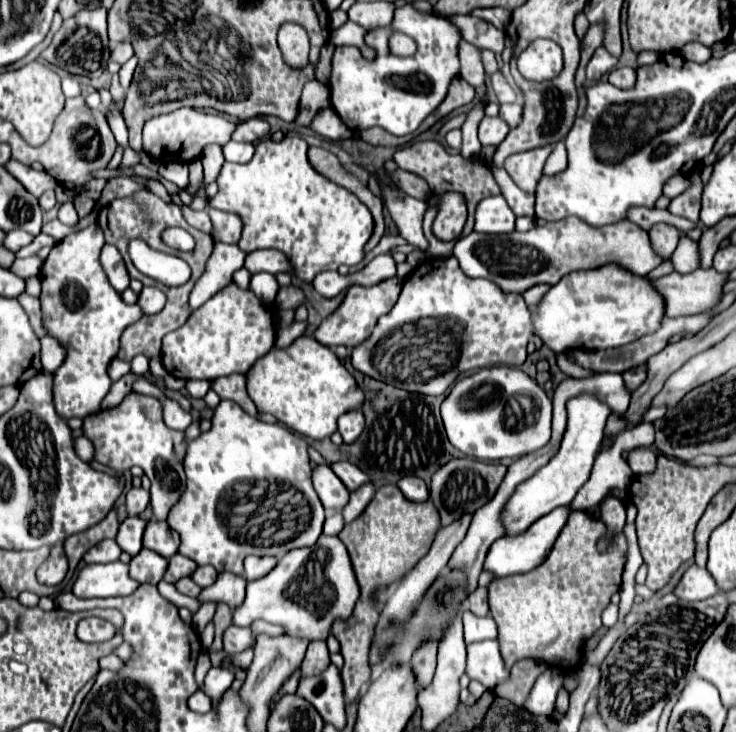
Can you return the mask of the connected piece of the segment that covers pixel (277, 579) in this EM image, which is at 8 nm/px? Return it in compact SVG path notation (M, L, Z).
M320 536L312 548L298 548L288 552L284 558L278 560L276 568L260 580L248 582L246 586L246 600L242 606L232 610L232 624L240 628L250 628L256 620L266 620L268 624L278 624L286 628L290 636L308 636L308 640L326 640L330 634L332 620L350 616L352 608L360 596L356 588L356 576L352 572L352 564L348 560L348 552L338 536Z

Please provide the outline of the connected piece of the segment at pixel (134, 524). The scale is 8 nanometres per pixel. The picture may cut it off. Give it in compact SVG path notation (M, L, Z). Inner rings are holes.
M126 518L120 524L120 532L116 536L116 542L120 548L132 556L136 556L142 550L142 538L144 538L146 522L142 518Z

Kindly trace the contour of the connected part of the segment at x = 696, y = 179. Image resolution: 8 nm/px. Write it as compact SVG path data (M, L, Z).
M692 174L690 176L692 186L682 192L680 196L672 198L668 210L676 216L688 218L690 222L698 222L698 214L700 214L700 198L702 198L702 182L700 182L700 174Z

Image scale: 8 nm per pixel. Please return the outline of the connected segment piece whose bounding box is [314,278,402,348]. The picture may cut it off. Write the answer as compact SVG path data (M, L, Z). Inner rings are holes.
M388 278L388 280L382 280L380 284L374 284L374 286L352 286L352 288L348 288L348 294L346 294L342 306L338 308L338 310L342 310L342 316L332 314L330 318L326 318L318 326L318 330L314 332L314 338L320 344L330 346L330 348L336 348L340 344L346 346L346 348L354 348L356 344L366 340L366 336L370 336L376 320L392 310L392 306L396 304L396 300L400 296L400 290L402 290L400 278Z

